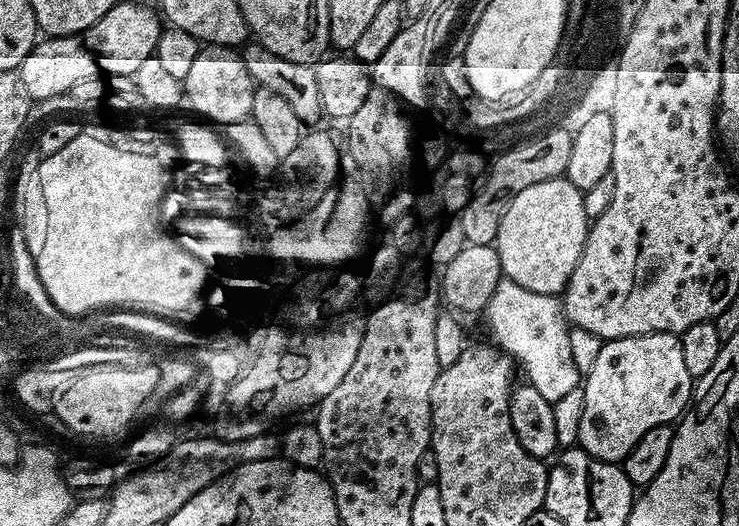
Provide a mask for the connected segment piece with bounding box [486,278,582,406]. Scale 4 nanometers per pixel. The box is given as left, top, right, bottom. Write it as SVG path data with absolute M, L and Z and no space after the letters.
M502 278L497 282L493 296L489 298L486 307L488 314L488 328L496 338L495 343L507 355L511 356L517 365L524 367L527 383L532 384L542 398L552 405L559 405L559 400L564 400L572 391L579 389L582 384L582 368L576 365L576 352L572 349L572 336L570 325L564 314L563 303L556 296L539 296L534 290L526 290L518 286L518 282Z

